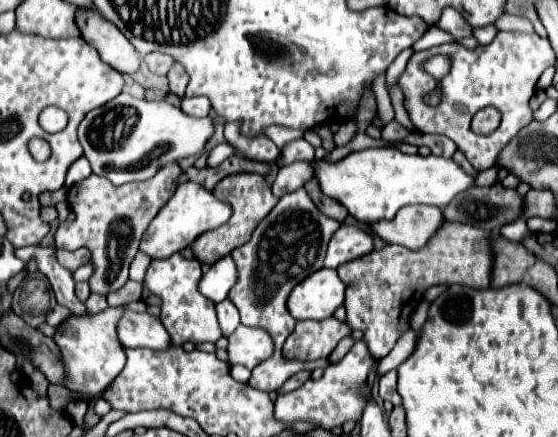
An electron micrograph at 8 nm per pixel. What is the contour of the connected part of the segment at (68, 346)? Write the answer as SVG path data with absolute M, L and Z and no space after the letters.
M142 301L128 303L122 309L108 307L103 312L91 316L72 315L60 325L60 331L54 335L54 341L60 347L64 367L68 369L66 387L80 391L92 399L96 393L104 391L118 377L126 363L126 353L116 333L116 325L124 311L146 311L146 303Z

